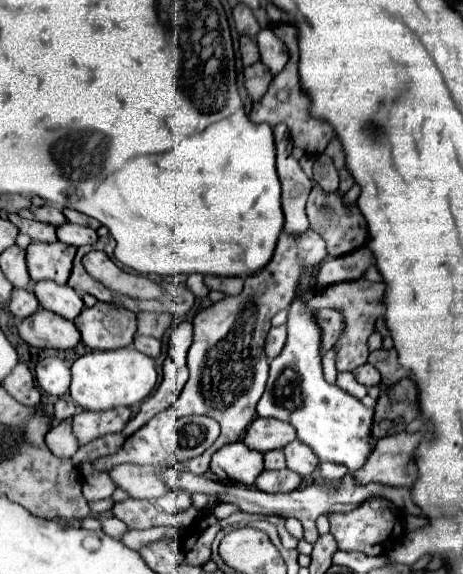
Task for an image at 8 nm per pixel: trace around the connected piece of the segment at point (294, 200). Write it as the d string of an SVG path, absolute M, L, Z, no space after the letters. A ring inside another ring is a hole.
M281 123L273 127L277 147L277 175L281 181L281 207L285 213L287 233L303 233L309 229L305 215L305 201L313 187L313 181L303 173L297 159L291 155L289 129Z

